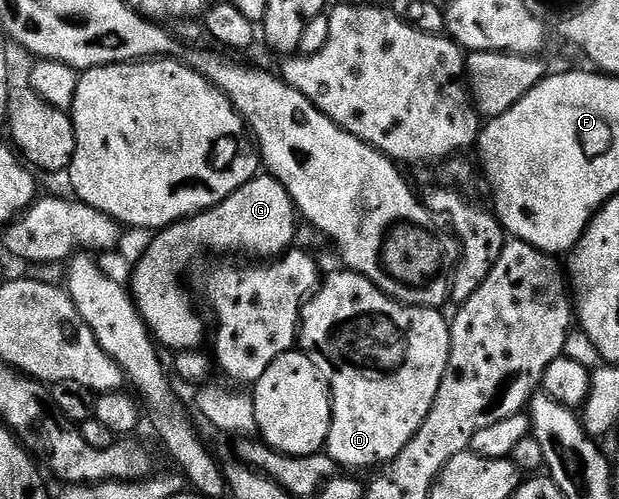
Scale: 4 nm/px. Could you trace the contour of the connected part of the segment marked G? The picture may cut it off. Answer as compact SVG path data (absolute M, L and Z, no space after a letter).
M259 175L244 183L244 187L240 187L232 195L228 195L228 199L224 199L211 209L175 221L173 225L161 230L155 236L158 238L143 251L142 258L139 261L137 259L128 286L134 303L145 319L146 326L150 328L155 342L163 350L194 351L197 350L197 345L201 343L202 336L206 333L206 325L202 322L203 314L201 312L198 314L194 310L194 305L190 302L185 287L182 286L182 272L189 267L190 260L197 253L211 249L214 253L247 253L250 259L277 259L295 244L294 236L298 233L298 225L300 226L300 217L286 188L275 177Z

